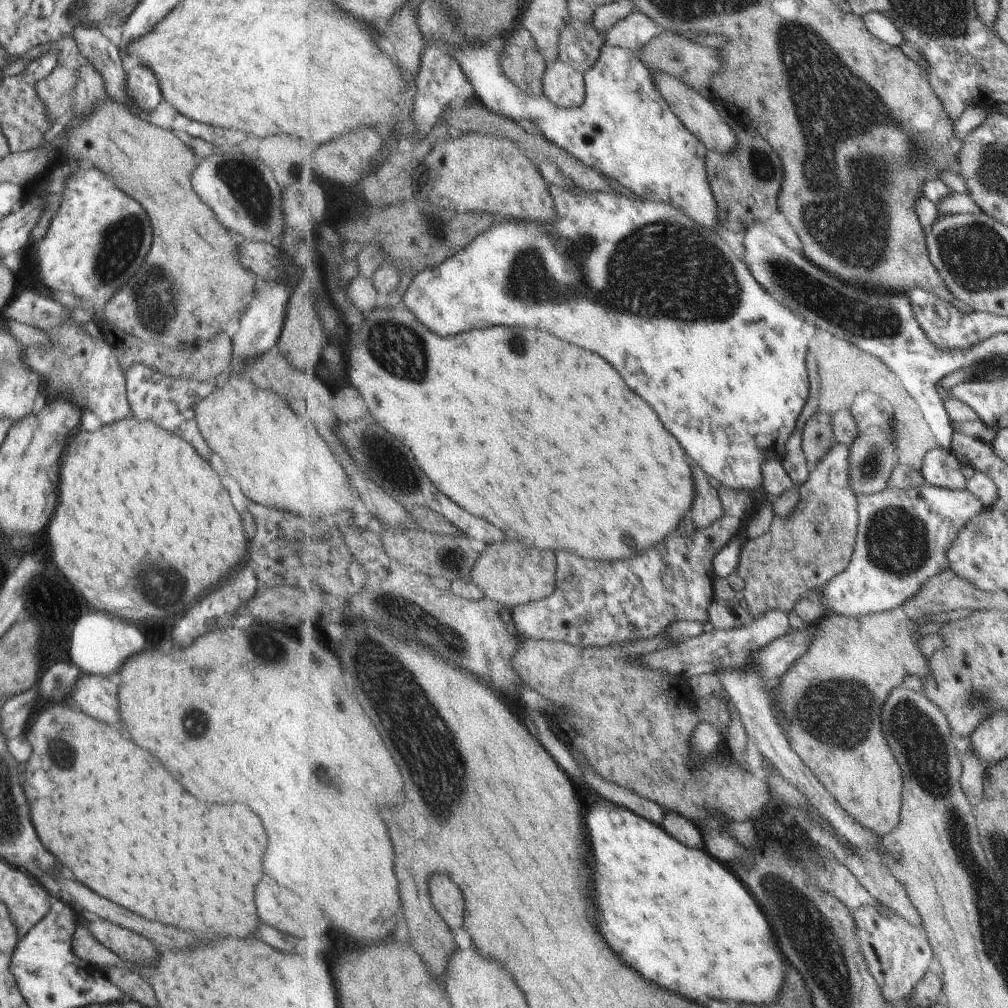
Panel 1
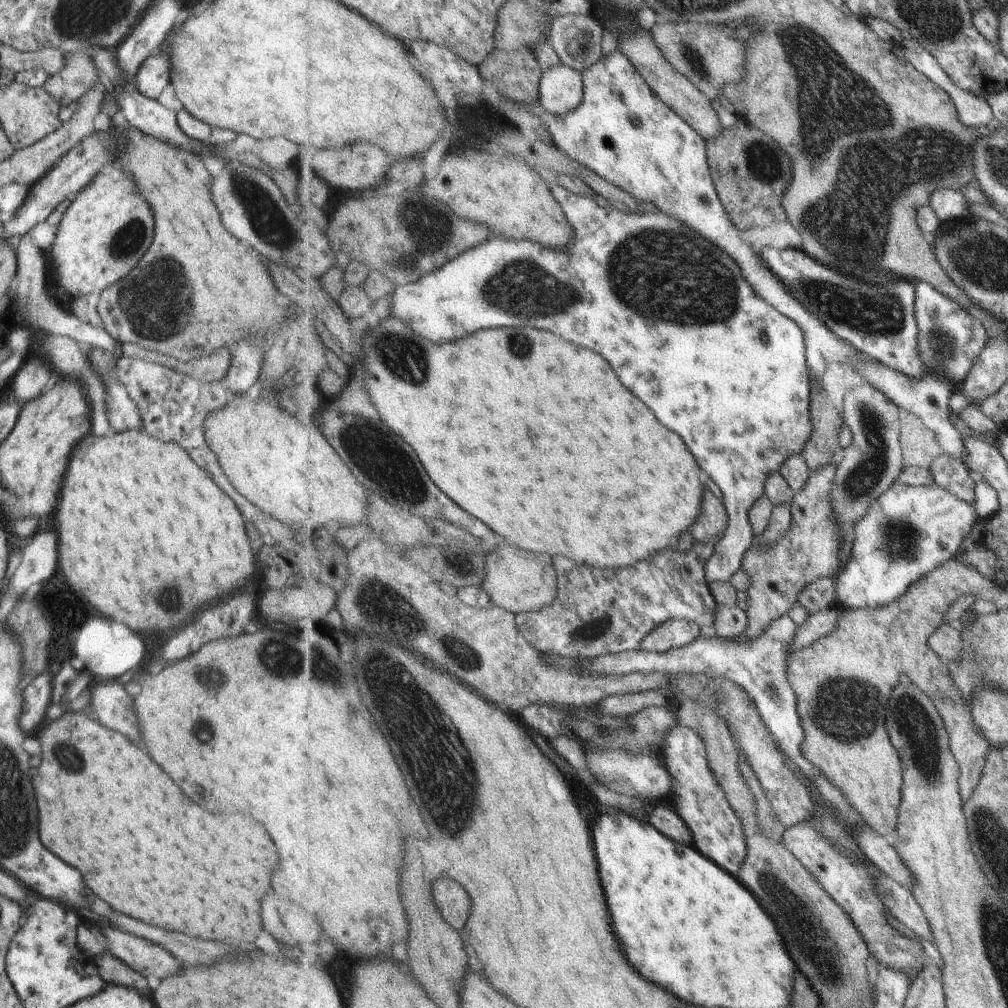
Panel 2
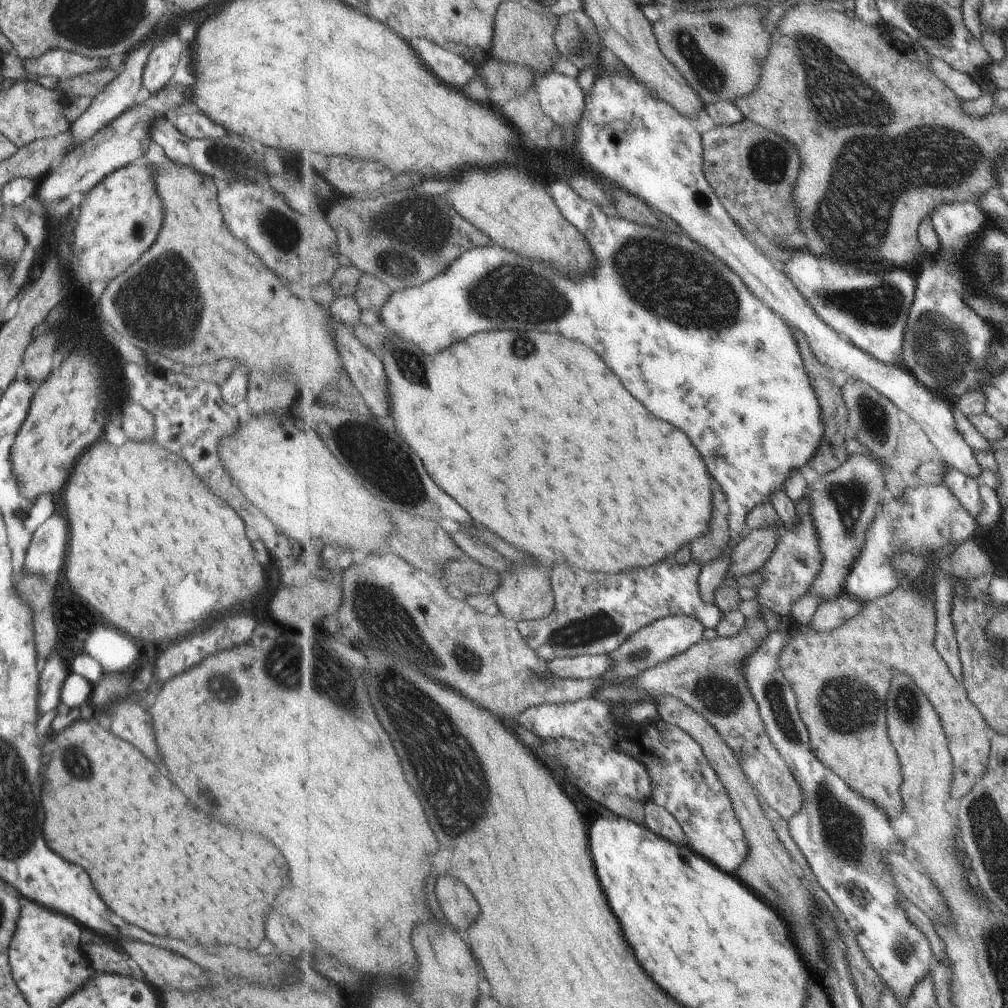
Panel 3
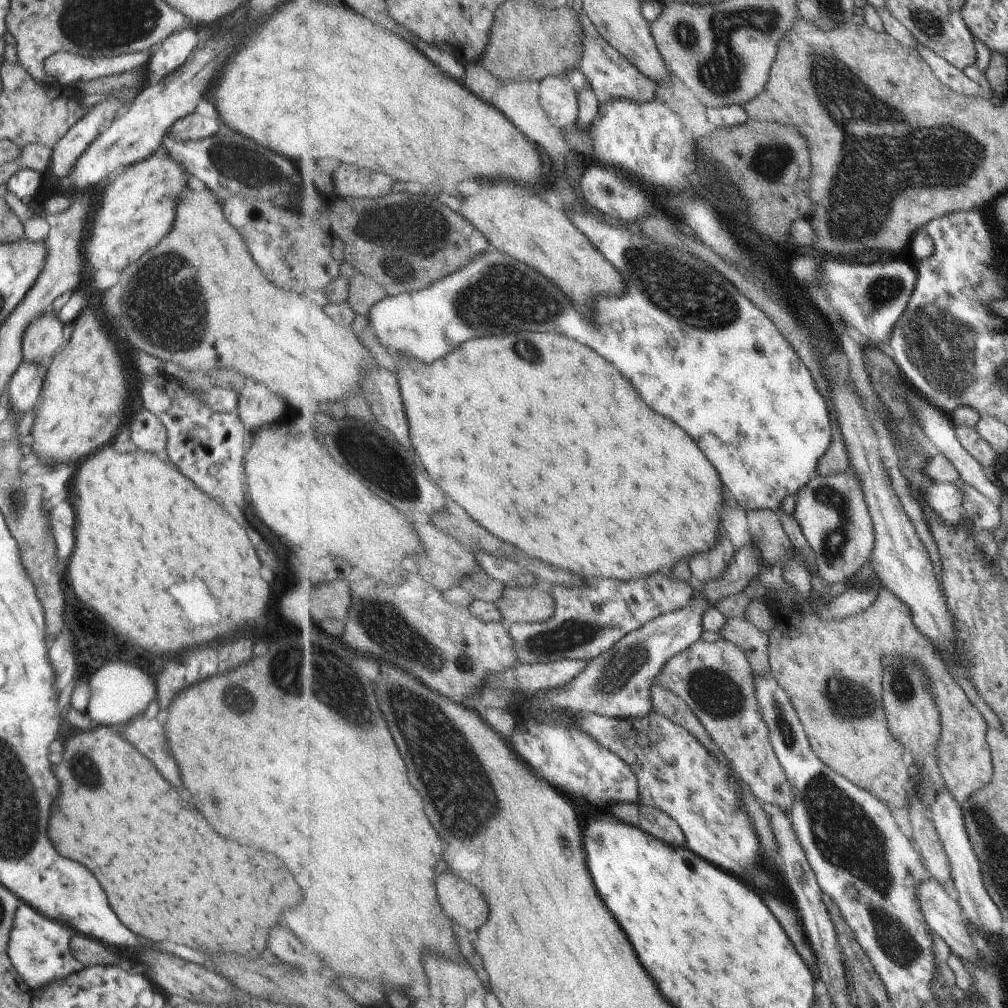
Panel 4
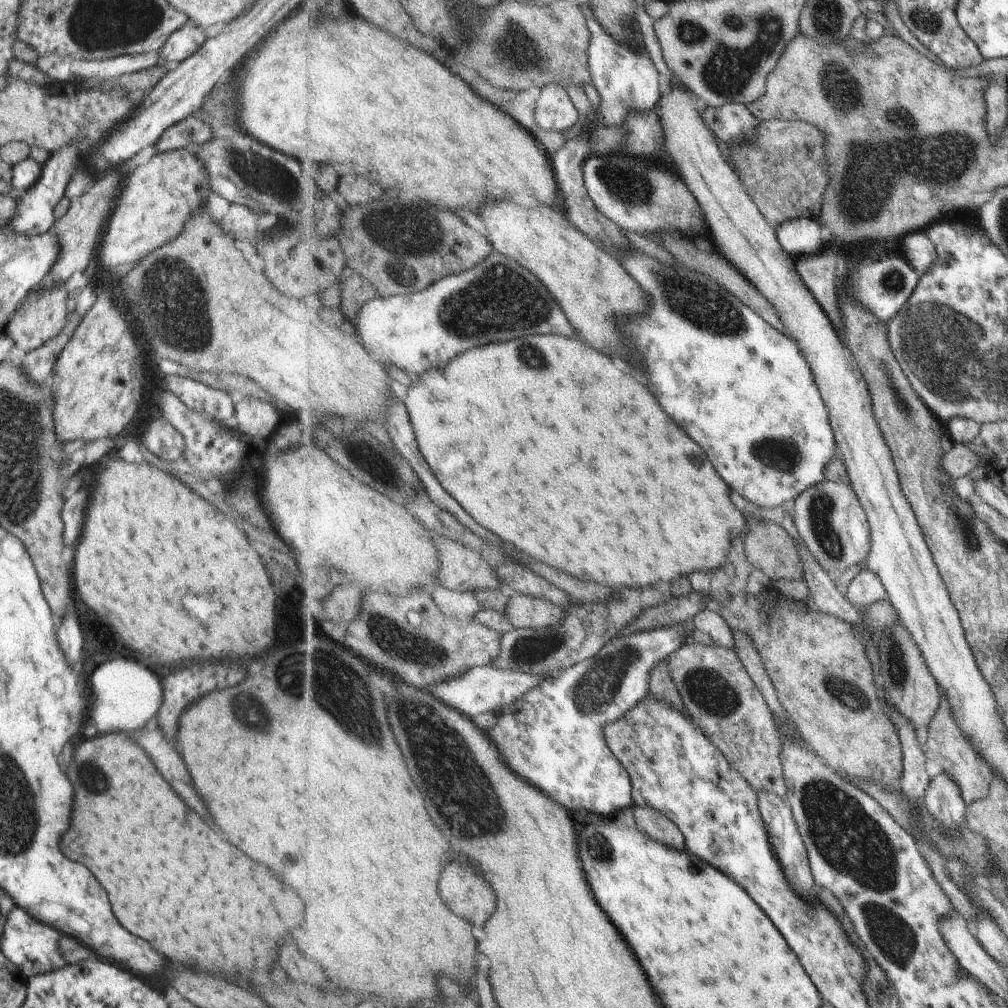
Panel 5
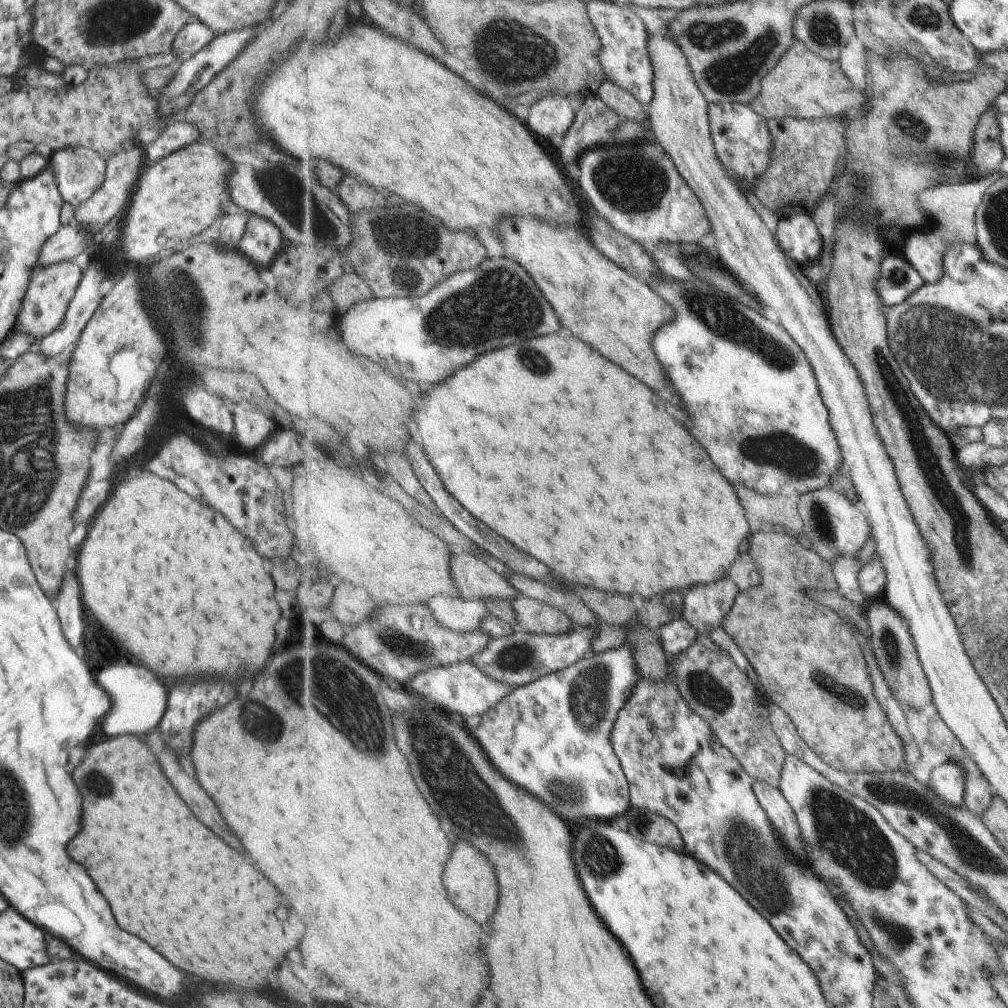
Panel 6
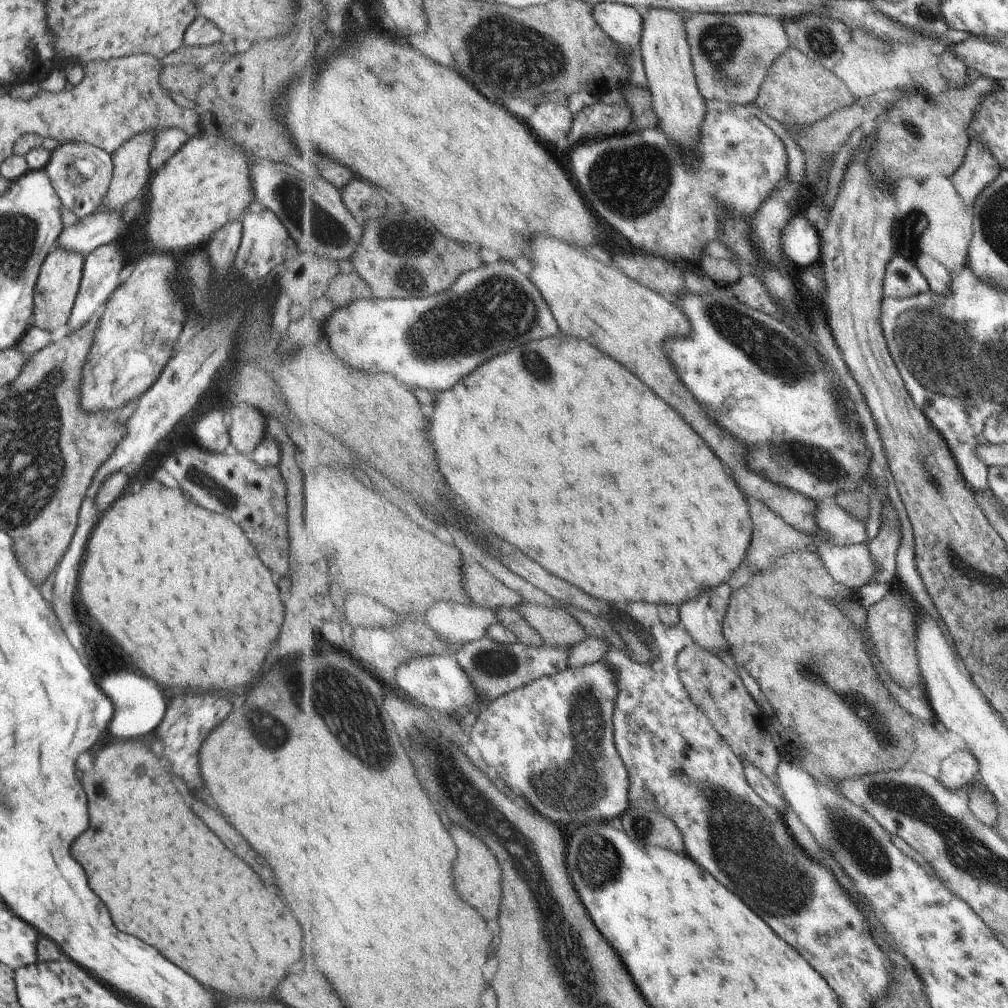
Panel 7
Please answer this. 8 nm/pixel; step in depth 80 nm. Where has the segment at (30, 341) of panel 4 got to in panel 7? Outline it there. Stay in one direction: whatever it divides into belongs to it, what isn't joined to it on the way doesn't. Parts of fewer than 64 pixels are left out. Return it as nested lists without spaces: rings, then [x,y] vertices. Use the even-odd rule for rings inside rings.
[[[54,245],[40,264],[38,277],[33,291],[33,308],[30,316],[30,326],[57,334],[66,326],[73,301],[80,287],[82,277],[82,254],[65,250],[59,245]]]

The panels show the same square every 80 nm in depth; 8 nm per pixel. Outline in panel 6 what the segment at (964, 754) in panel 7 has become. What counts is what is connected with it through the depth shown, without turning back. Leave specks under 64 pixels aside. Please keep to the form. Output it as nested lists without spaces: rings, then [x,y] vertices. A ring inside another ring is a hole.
[[[946,761],[931,772],[927,783],[943,800],[960,807],[965,800],[965,782],[965,768],[957,762]]]

